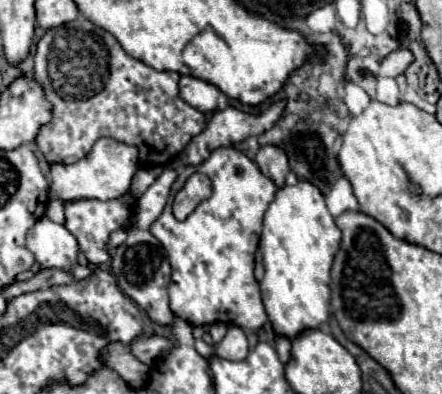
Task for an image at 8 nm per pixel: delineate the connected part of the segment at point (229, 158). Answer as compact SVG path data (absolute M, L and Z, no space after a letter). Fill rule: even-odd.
M218 148L212 152L208 160L204 160L198 166L186 166L186 170L178 176L178 180L172 186L170 200L160 214L160 218L150 226L150 232L162 242L162 246L168 252L168 260L172 266L172 280L170 280L170 310L190 322L192 326L210 326L216 322L222 324L234 324L248 330L258 330L266 320L268 314L262 304L260 286L254 280L254 254L258 250L260 242L260 230L262 230L262 216L268 208L268 204L274 200L276 184L260 172L260 168L240 150L236 148ZM194 172L202 172L212 182L212 198L200 202L196 210L184 220L178 222L172 216L172 200L174 194L184 186L186 178Z

